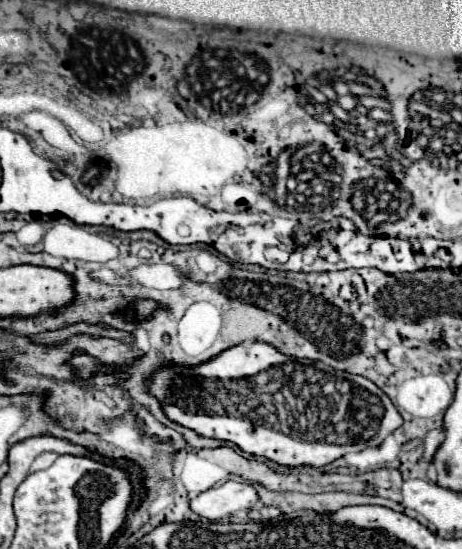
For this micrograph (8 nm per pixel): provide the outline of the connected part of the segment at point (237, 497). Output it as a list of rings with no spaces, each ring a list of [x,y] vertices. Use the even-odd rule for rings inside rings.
[[[228,480],[190,500],[190,508],[202,518],[218,522],[238,510],[248,510],[256,506],[258,500],[258,492],[252,484]]]

